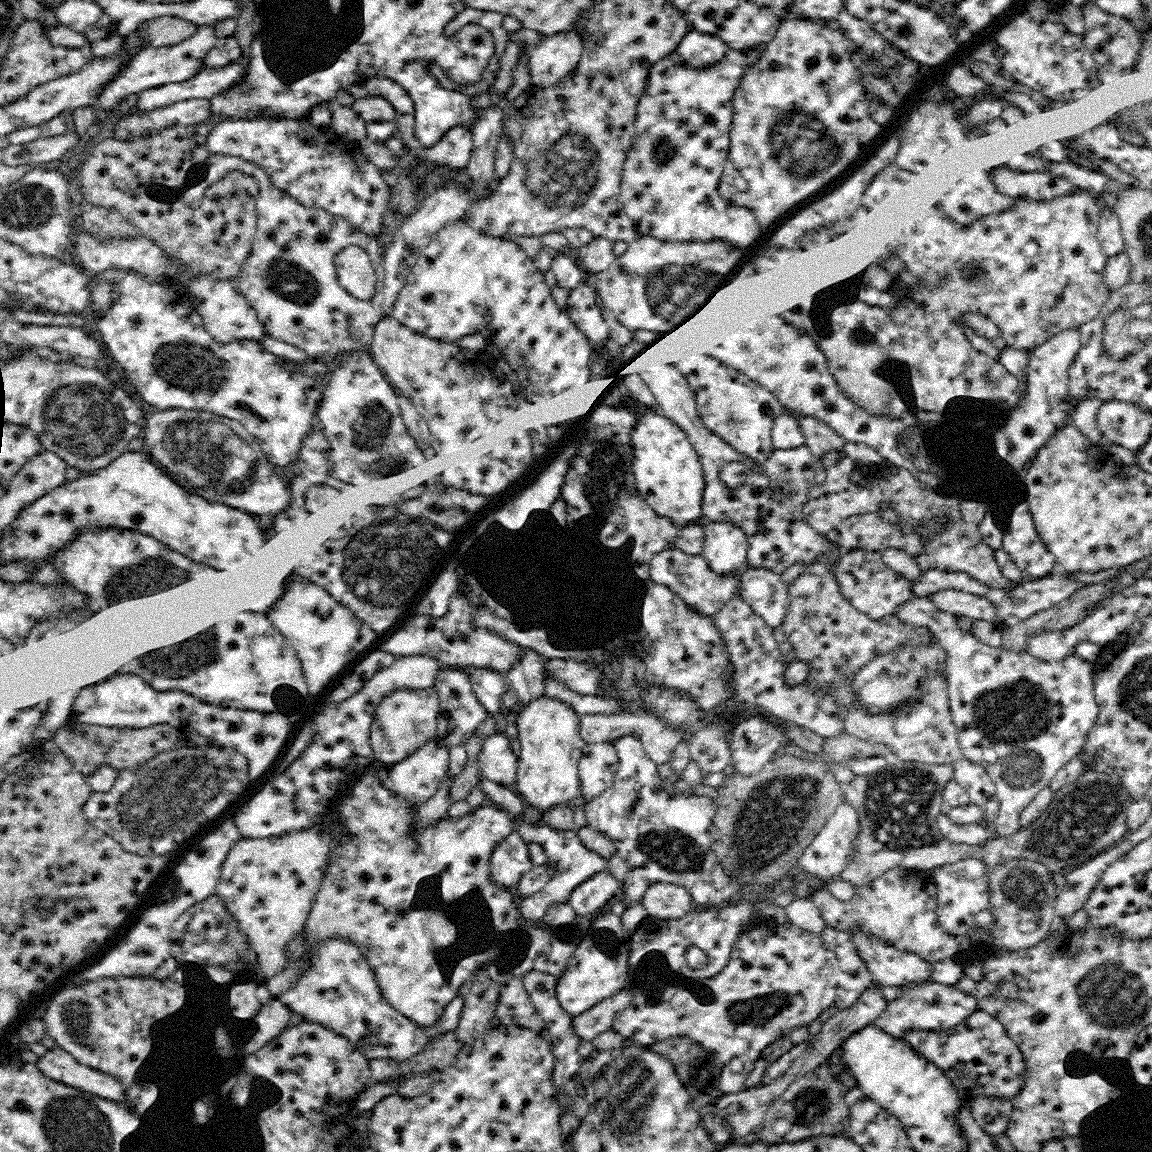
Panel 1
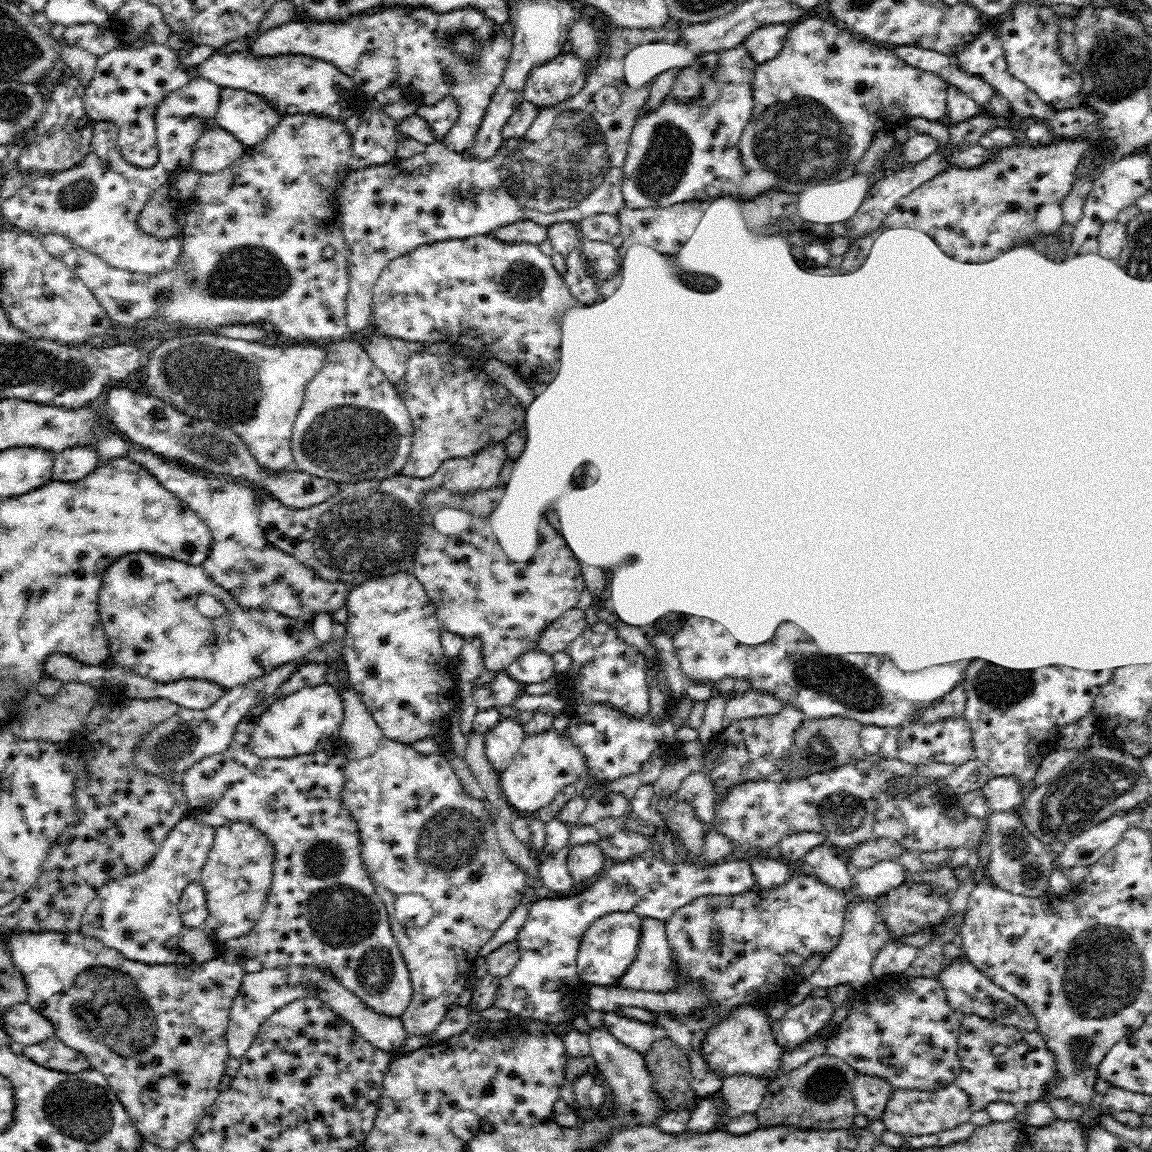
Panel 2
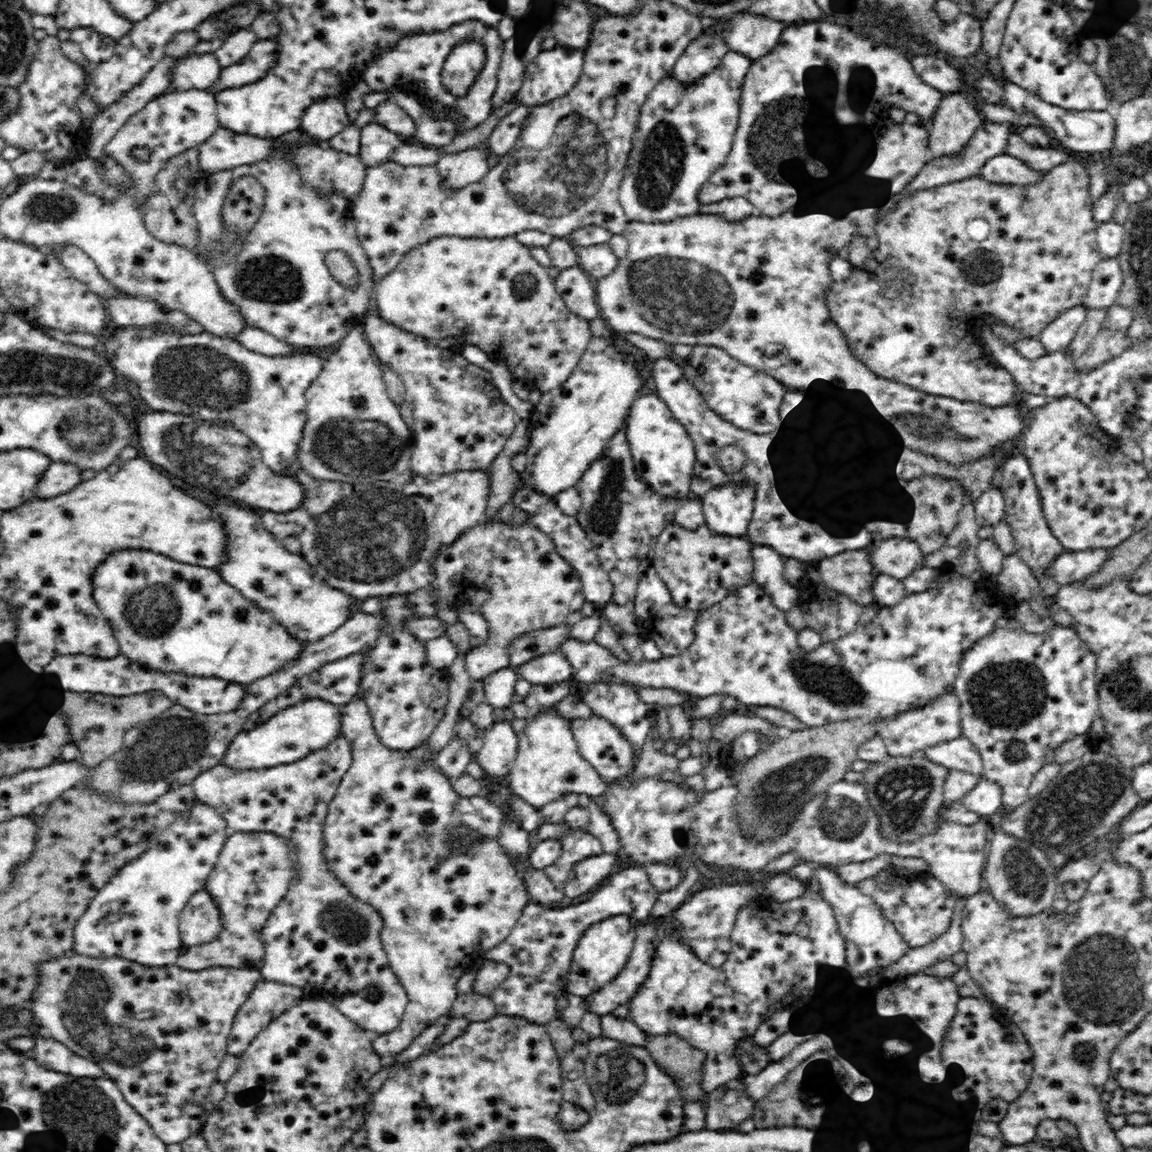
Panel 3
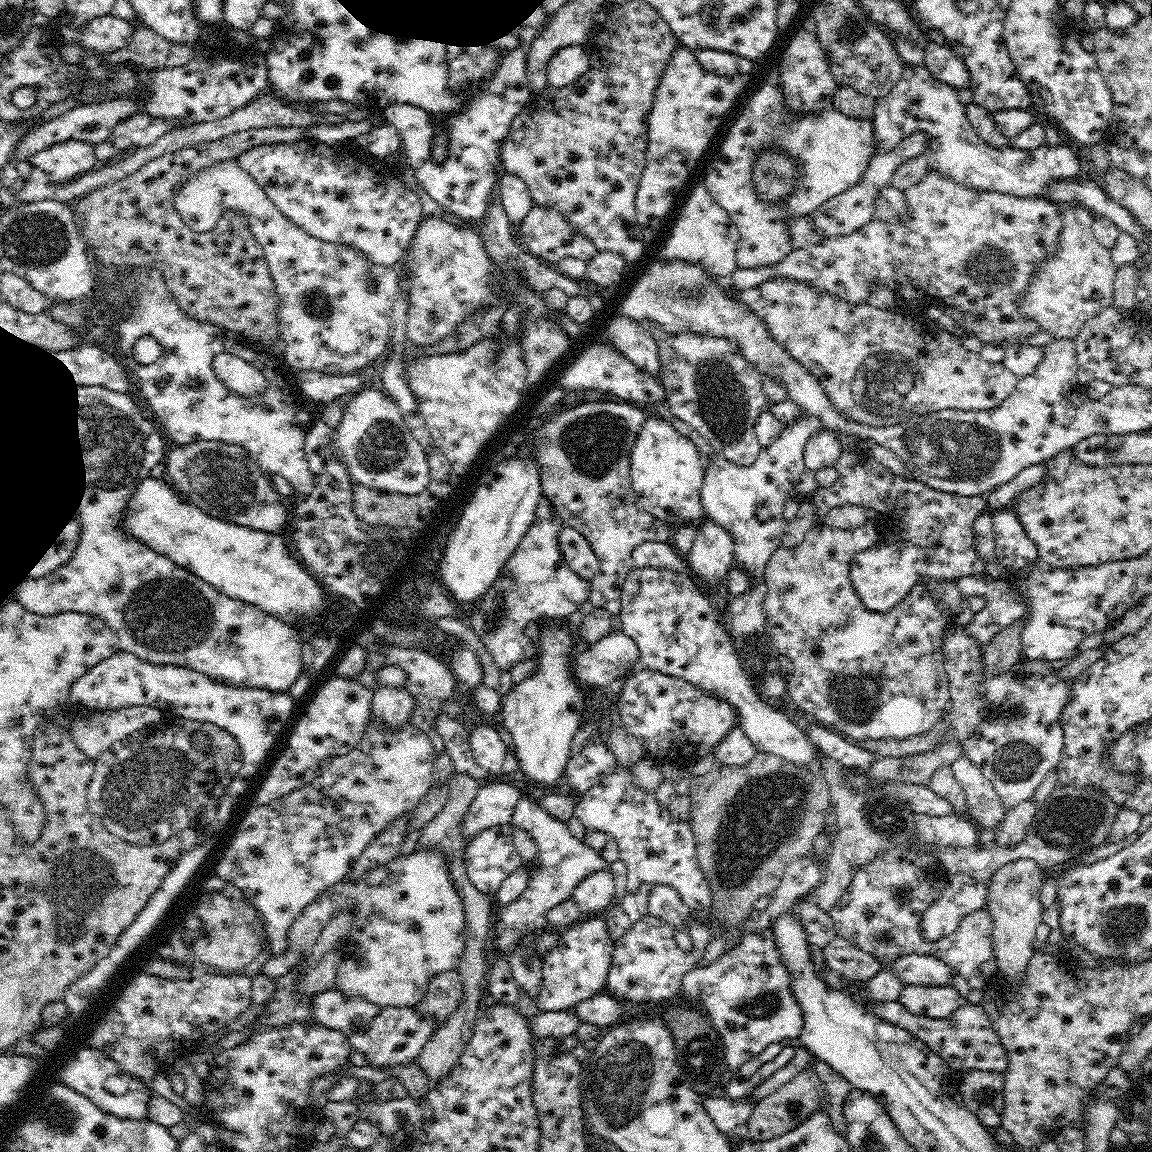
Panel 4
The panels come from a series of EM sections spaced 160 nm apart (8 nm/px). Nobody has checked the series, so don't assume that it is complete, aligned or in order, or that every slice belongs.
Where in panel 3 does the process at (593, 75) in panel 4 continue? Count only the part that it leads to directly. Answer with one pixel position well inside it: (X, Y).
(565, 173)

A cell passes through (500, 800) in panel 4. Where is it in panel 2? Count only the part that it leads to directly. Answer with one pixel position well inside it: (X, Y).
(421, 834)

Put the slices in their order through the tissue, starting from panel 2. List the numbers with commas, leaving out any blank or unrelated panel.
2, 3, 1, 4

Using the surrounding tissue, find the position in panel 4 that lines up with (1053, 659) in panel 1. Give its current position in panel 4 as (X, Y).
(1046, 646)

